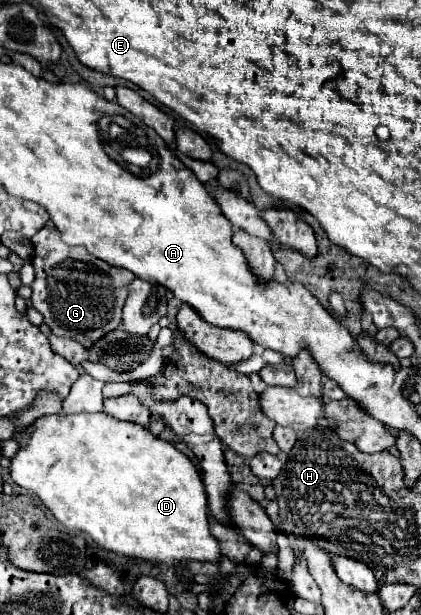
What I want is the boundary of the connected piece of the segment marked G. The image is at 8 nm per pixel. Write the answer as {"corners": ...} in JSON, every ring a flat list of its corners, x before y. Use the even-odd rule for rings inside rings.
{"corners":[[44,226,32,240,34,256,36,256,36,278,32,282,32,306,44,316,44,324,50,326,52,334,72,338,80,342,84,348,92,348,102,336,116,330,122,320,122,306,128,296,128,284,132,282,134,274,128,274,128,270,112,268,106,262,100,262,100,258,88,254,88,250,80,246,68,246,60,240,60,234,56,228]]}

